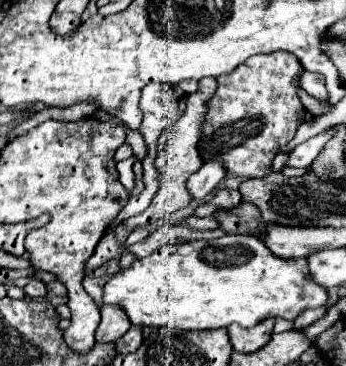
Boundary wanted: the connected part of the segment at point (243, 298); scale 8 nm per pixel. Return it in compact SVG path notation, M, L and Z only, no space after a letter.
M225 234L217 240L195 240L187 244L163 246L155 250L155 254L135 260L131 268L117 272L105 284L103 294L103 302L123 306L135 326L157 326L171 330L227 328L233 322L243 328L251 328L267 318L295 320L303 310L325 306L327 300L329 292L311 278L307 258L277 258L257 236L247 234Z

